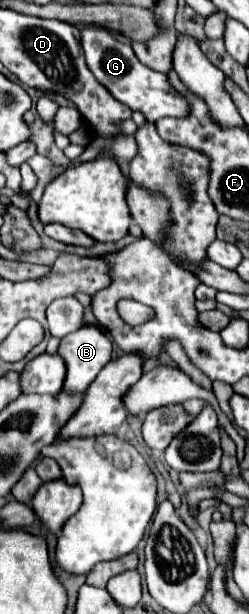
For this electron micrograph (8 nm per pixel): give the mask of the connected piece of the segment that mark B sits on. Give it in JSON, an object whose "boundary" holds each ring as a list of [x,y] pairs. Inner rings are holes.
{"boundary":[[[83,326],[61,338],[59,356],[67,366],[63,390],[67,394],[83,394],[111,360],[111,342],[97,326]]]}

